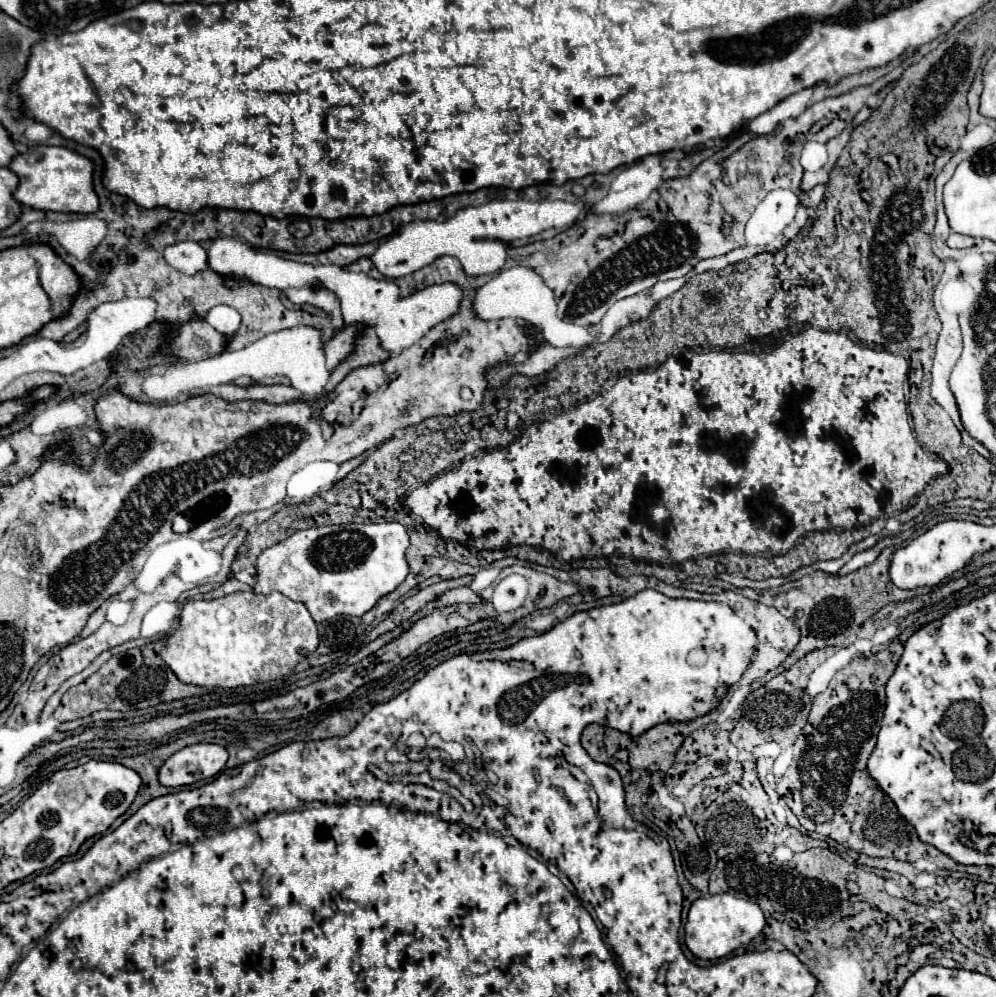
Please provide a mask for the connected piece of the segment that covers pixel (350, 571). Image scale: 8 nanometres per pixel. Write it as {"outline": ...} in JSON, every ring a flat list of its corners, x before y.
{"outline":[[395,521,371,525,325,525,295,531,259,555,255,565,255,591,263,595,279,591,289,599,303,603,315,623,335,615,361,617,379,597,391,593,407,577,407,547,407,529]]}

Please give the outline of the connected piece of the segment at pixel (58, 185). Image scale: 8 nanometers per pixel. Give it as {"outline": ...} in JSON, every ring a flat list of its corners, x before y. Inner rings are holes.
{"outline":[[37,145,19,153,9,169,19,175,19,187,13,193,21,205,29,205,41,211,63,211,63,213,97,213,99,197,93,187,93,161,69,151,67,147]]}

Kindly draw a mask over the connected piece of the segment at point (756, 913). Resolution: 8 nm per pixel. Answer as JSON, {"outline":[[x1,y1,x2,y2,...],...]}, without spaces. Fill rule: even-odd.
{"outline":[[729,893,707,895,695,899,689,909,685,923,685,945,699,959,721,959,731,951,753,941,753,937,757,937,763,931,763,927,765,917,757,903,733,897]]}

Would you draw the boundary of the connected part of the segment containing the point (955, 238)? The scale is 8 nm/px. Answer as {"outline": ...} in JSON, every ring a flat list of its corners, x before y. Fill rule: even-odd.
{"outline":[[951,233,951,235,949,235,949,239,947,239,947,245,949,245,949,247,955,247,955,249,973,247,973,245,975,245,975,239,973,239,973,237,967,237,967,235]]}

